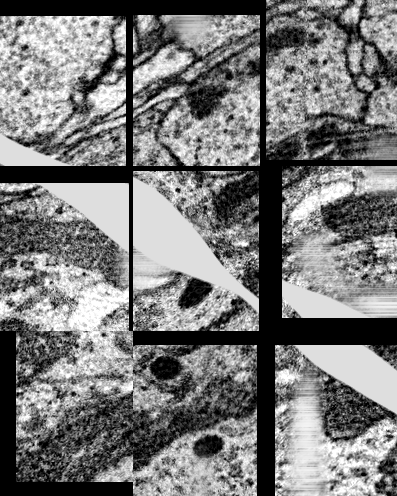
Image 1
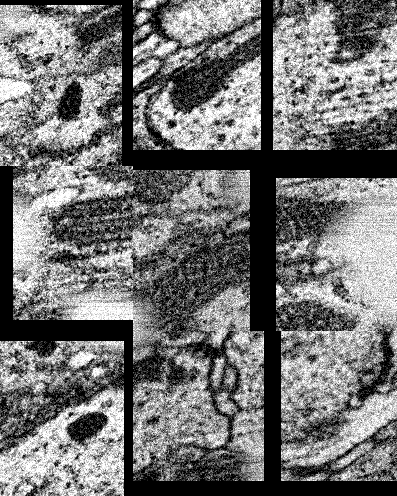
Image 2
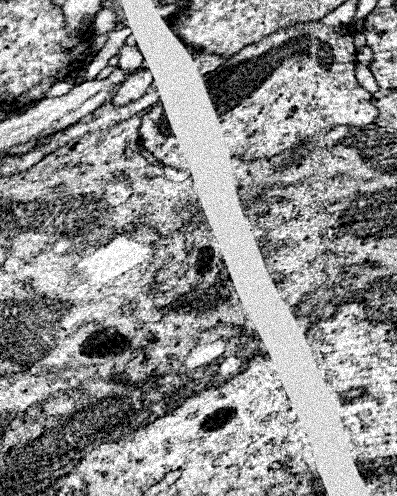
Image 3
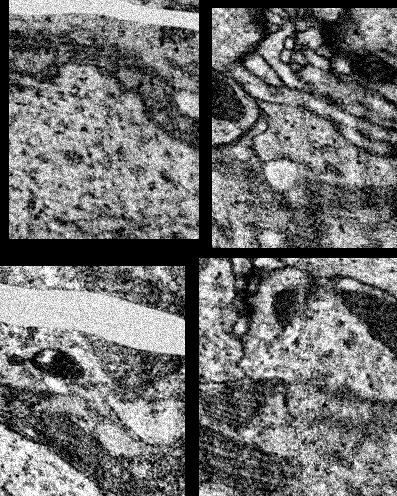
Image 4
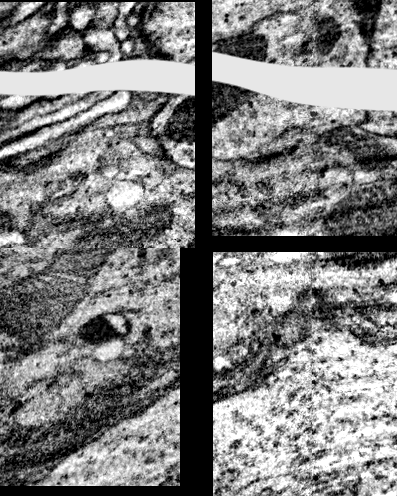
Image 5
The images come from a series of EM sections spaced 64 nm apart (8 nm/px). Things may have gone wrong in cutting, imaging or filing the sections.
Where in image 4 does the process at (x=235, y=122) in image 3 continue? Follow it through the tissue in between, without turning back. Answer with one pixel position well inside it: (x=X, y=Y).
(x=326, y=326)

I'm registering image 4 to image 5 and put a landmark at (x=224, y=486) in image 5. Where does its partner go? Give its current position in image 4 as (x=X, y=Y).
(x=190, y=224)

